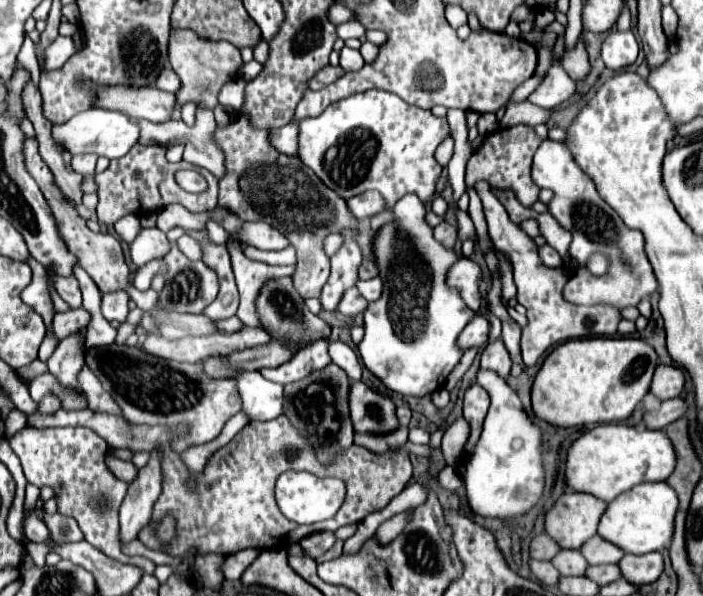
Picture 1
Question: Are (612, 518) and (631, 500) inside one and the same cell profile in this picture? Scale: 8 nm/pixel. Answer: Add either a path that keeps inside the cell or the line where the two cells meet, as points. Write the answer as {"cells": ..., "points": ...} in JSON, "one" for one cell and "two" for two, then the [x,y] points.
{"cells":"one","points":[[621,509]]}

